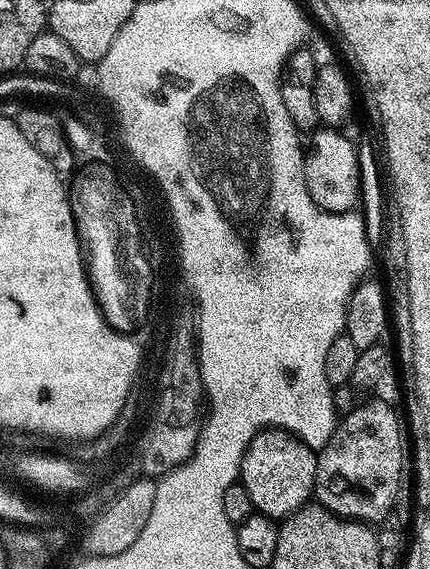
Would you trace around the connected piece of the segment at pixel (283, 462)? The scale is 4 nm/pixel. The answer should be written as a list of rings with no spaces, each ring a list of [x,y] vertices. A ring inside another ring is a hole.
[[[260,430],[241,461],[240,485],[247,488],[254,511],[266,518],[284,520],[314,497],[317,454],[287,430]]]

